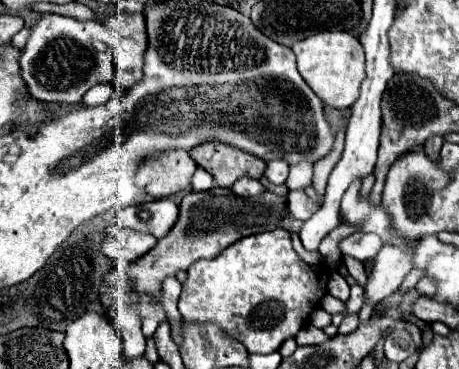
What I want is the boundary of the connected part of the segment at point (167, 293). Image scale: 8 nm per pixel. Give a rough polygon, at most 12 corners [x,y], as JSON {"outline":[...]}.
{"outline":[[175,277],[162,284],[162,305],[173,341],[180,345],[181,314],[182,284]]}

